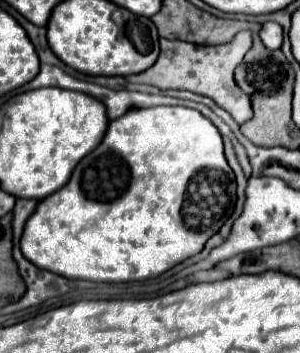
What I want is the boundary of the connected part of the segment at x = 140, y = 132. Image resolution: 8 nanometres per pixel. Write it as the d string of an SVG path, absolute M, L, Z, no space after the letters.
M155 106L155 108L141 108L123 114L119 120L109 122L109 128L101 140L101 144L89 152L73 170L69 182L51 196L39 200L35 212L29 216L23 236L21 236L21 252L31 260L35 266L55 272L65 278L75 280L93 280L93 282L133 282L133 280L147 280L163 274L165 270L173 268L177 262L201 252L203 244L219 230L221 222L233 212L235 206L235 176L223 156L223 140L219 130L207 120L201 112L183 108L183 106Z

